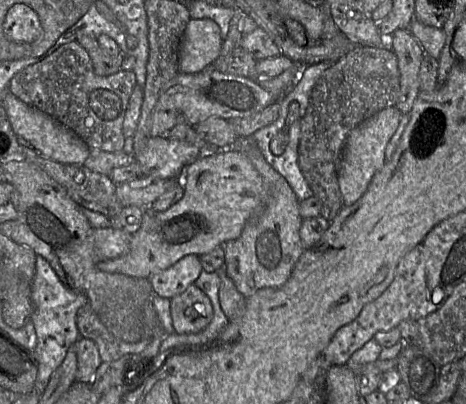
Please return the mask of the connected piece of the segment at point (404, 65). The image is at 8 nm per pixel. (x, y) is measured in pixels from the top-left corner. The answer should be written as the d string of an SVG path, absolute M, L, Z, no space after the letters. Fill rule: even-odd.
M398 29L388 39L387 45L396 55L400 73L400 92L396 107L409 114L419 89L419 72L423 48L409 29Z

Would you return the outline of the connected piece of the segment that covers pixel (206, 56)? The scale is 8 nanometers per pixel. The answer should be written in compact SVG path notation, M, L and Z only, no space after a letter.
M210 18L190 19L179 49L179 71L193 74L208 69L220 56L223 40L218 24Z

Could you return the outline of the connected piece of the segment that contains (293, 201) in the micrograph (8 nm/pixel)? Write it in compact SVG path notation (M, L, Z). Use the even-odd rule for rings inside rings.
M249 137L239 138L226 149L244 153L260 173L264 184L264 205L245 225L241 235L221 245L225 251L224 268L237 290L249 297L265 287L279 287L290 277L304 247L300 238L303 218L299 213L299 199L283 176L268 162L256 142Z

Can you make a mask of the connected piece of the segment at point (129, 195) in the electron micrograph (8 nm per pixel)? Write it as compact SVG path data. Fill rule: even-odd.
M141 176L134 180L116 185L116 193L123 207L139 206L144 209L150 209L151 204L159 198L168 188L171 181L175 179L162 179L153 176Z

